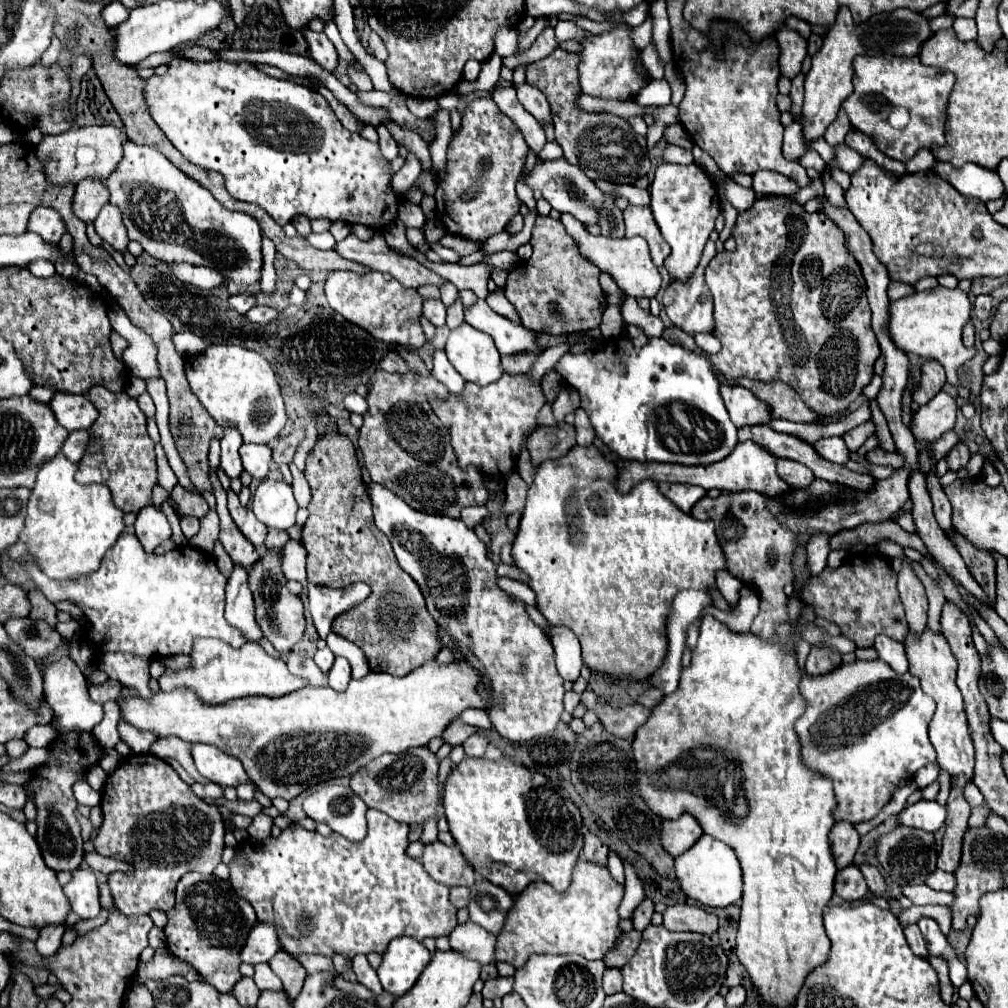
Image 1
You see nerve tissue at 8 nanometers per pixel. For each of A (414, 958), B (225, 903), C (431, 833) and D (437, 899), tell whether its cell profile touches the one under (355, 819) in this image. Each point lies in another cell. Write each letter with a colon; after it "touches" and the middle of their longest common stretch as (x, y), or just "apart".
A: apart
B: apart
C: apart
D: touches (361, 839)

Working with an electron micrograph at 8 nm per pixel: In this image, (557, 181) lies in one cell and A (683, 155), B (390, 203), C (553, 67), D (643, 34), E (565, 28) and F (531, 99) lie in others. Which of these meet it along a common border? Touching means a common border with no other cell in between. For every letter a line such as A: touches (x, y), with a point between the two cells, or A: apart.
A: apart
B: apart
C: touches (567, 161)
D: apart
E: apart
F: apart

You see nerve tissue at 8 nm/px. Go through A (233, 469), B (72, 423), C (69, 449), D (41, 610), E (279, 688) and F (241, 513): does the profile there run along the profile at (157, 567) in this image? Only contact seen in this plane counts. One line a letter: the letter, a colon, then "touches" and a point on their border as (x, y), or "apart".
A: apart
B: apart
C: apart
D: touches (44, 595)
E: touches (216, 639)
F: apart

